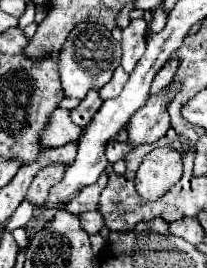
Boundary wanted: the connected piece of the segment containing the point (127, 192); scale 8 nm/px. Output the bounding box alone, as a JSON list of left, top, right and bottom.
[98,140,162,230]

